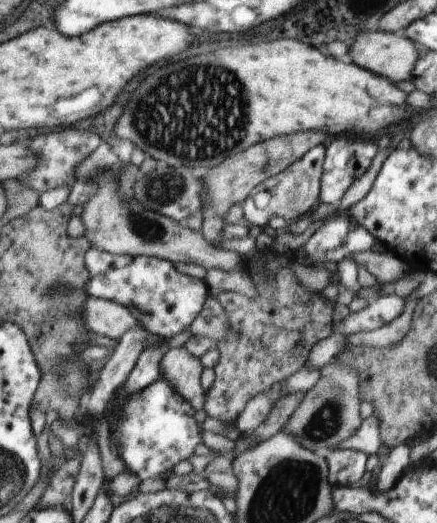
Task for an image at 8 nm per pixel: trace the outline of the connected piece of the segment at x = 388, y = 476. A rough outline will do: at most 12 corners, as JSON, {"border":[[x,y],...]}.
{"border":[[411,443],[395,446],[377,478],[377,493],[390,490],[412,464]]}

